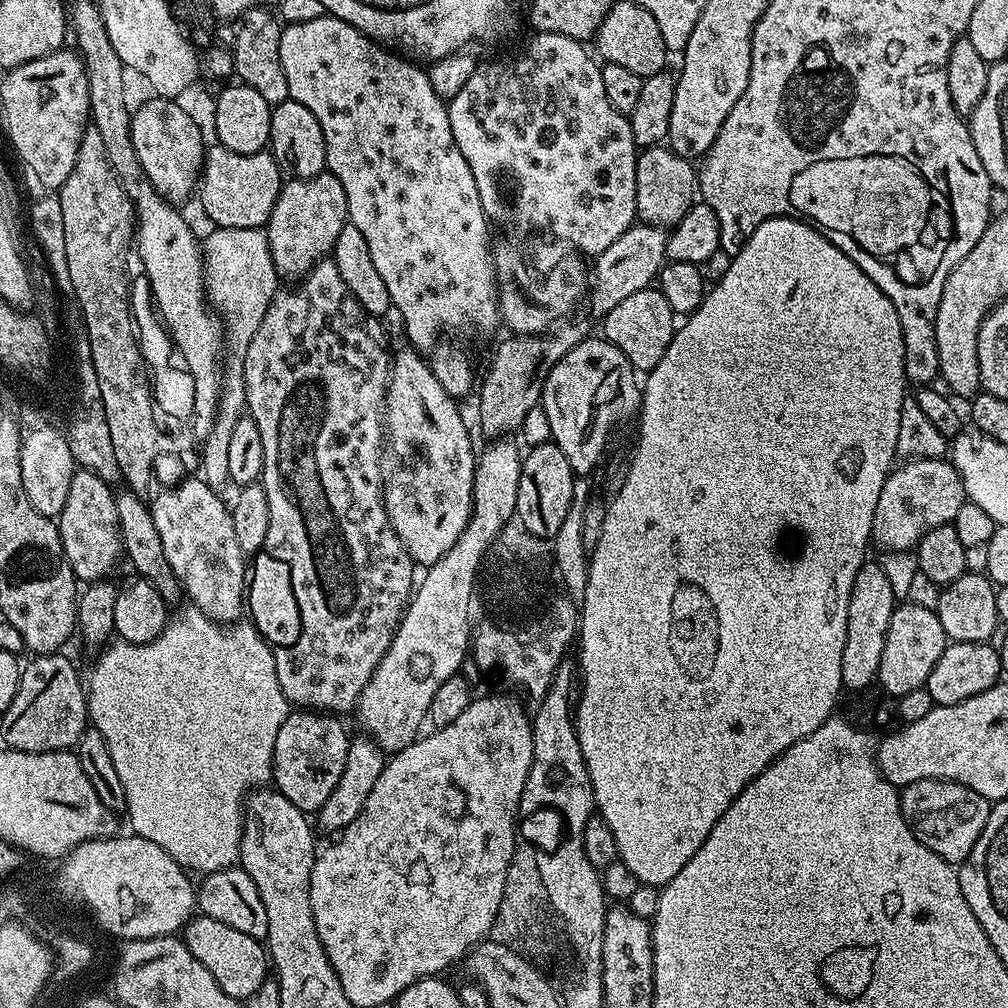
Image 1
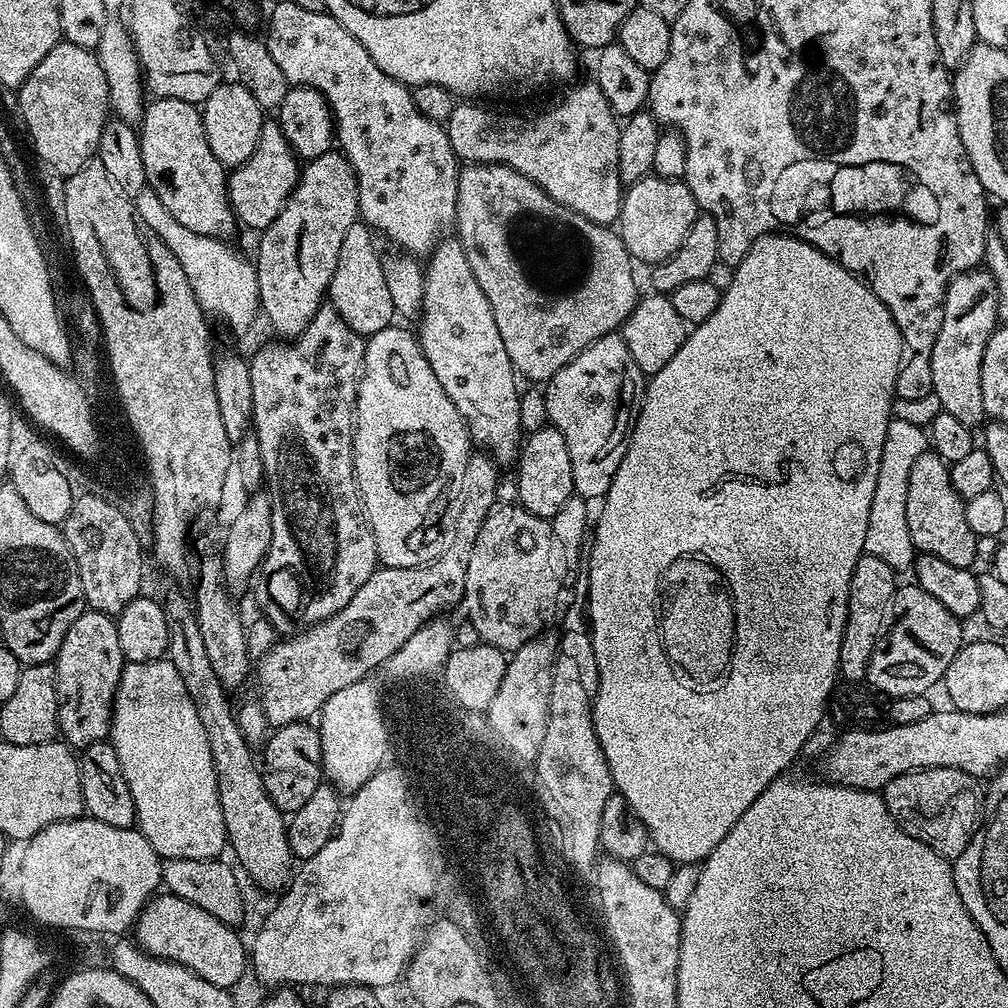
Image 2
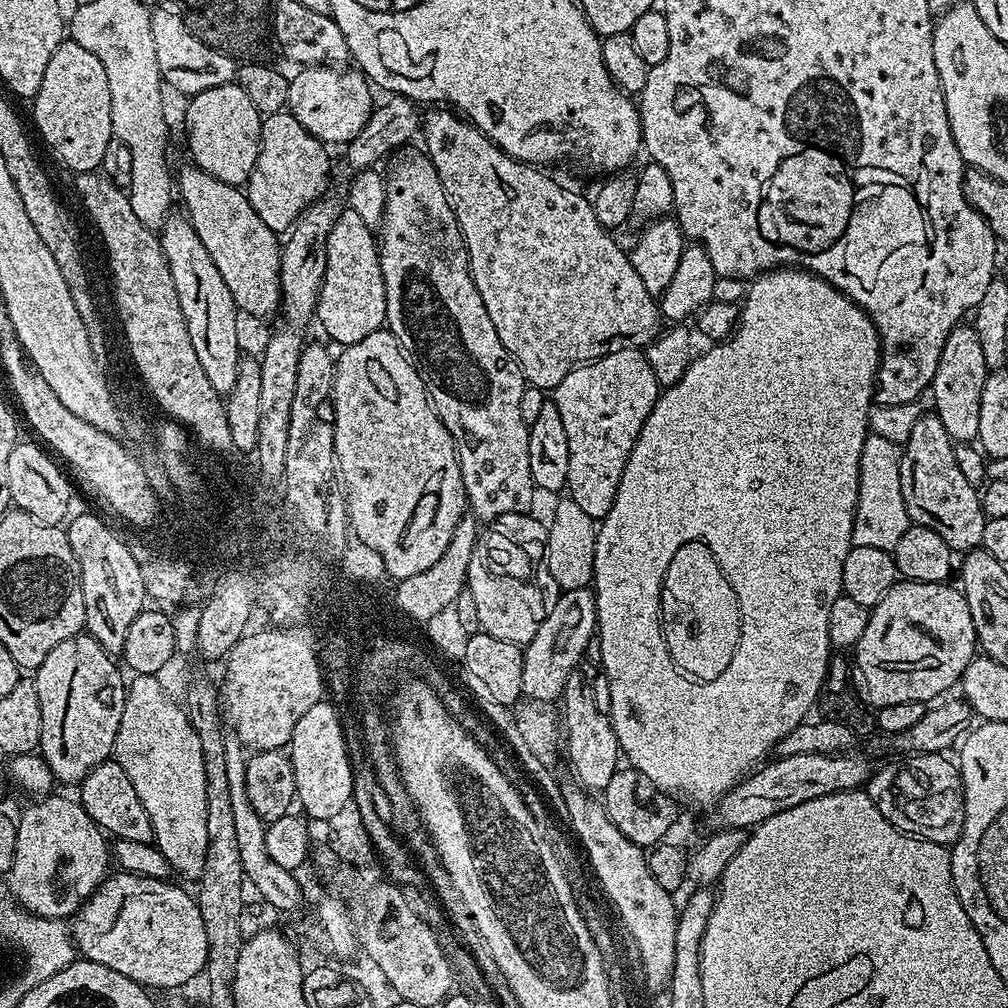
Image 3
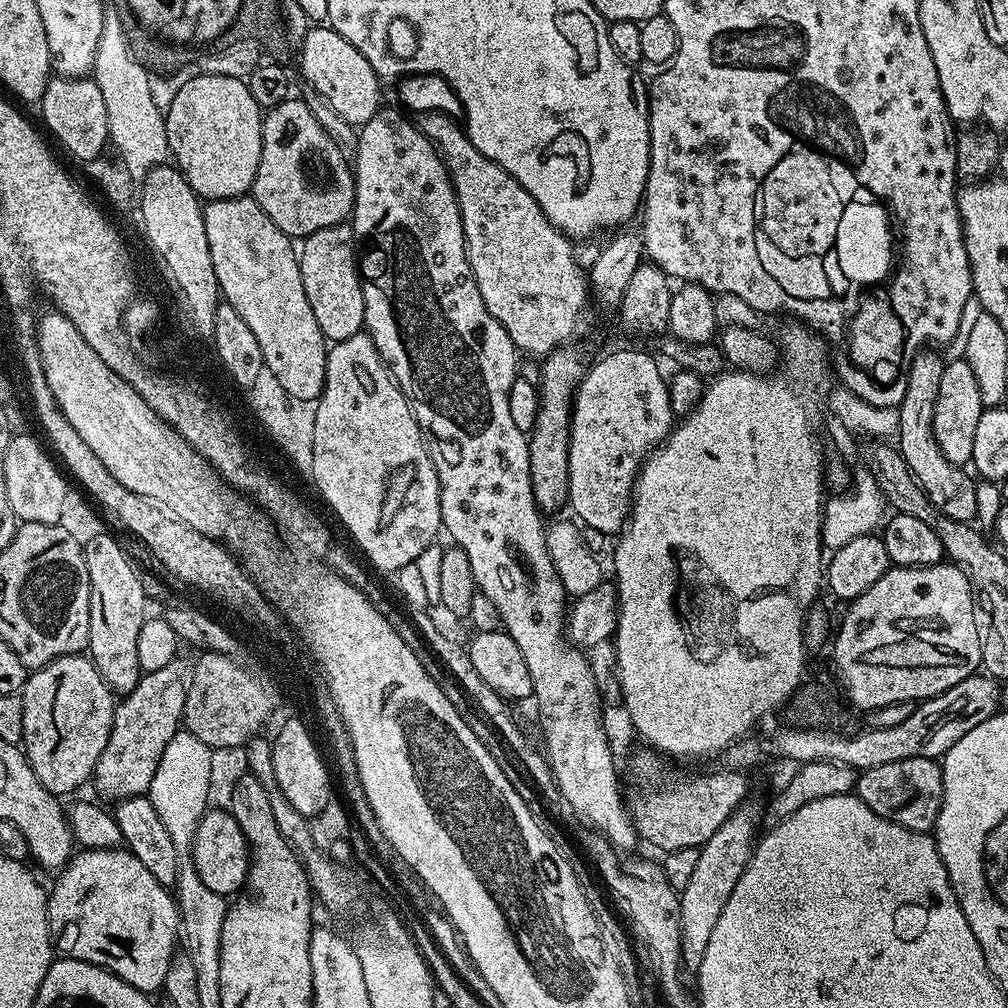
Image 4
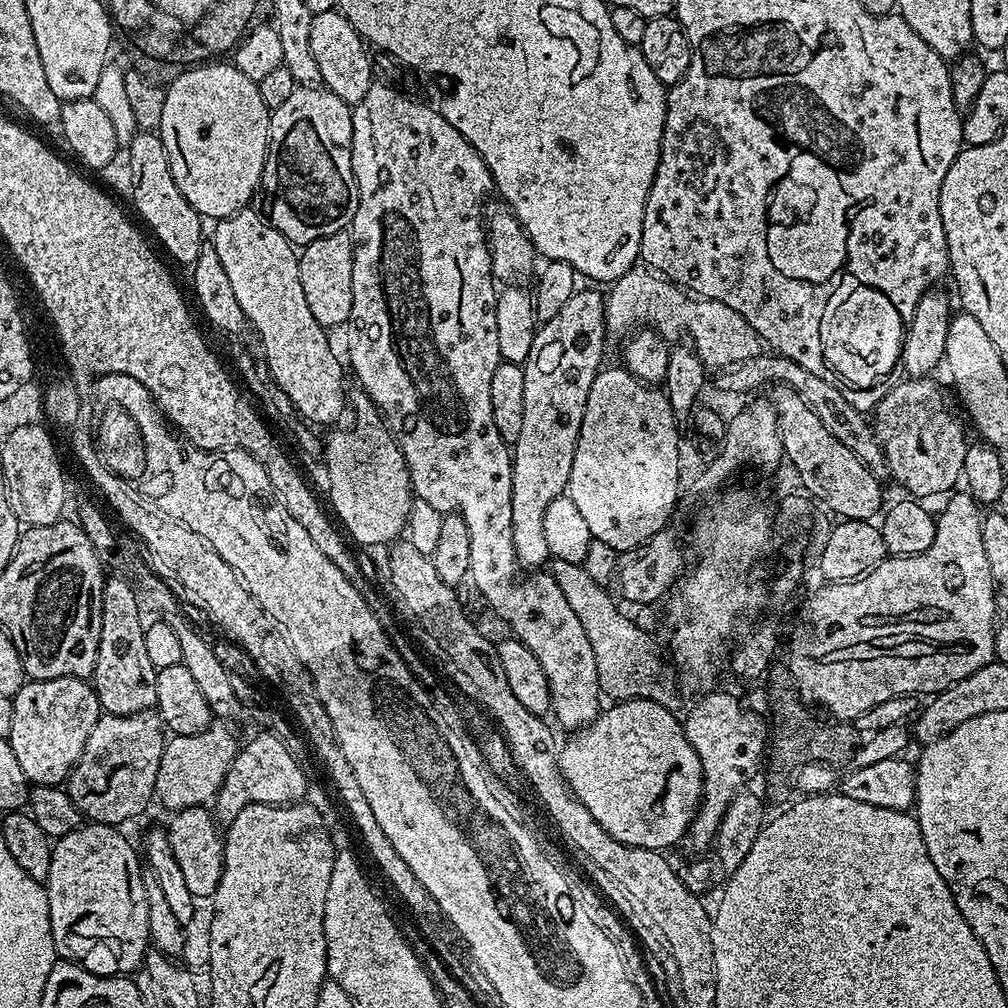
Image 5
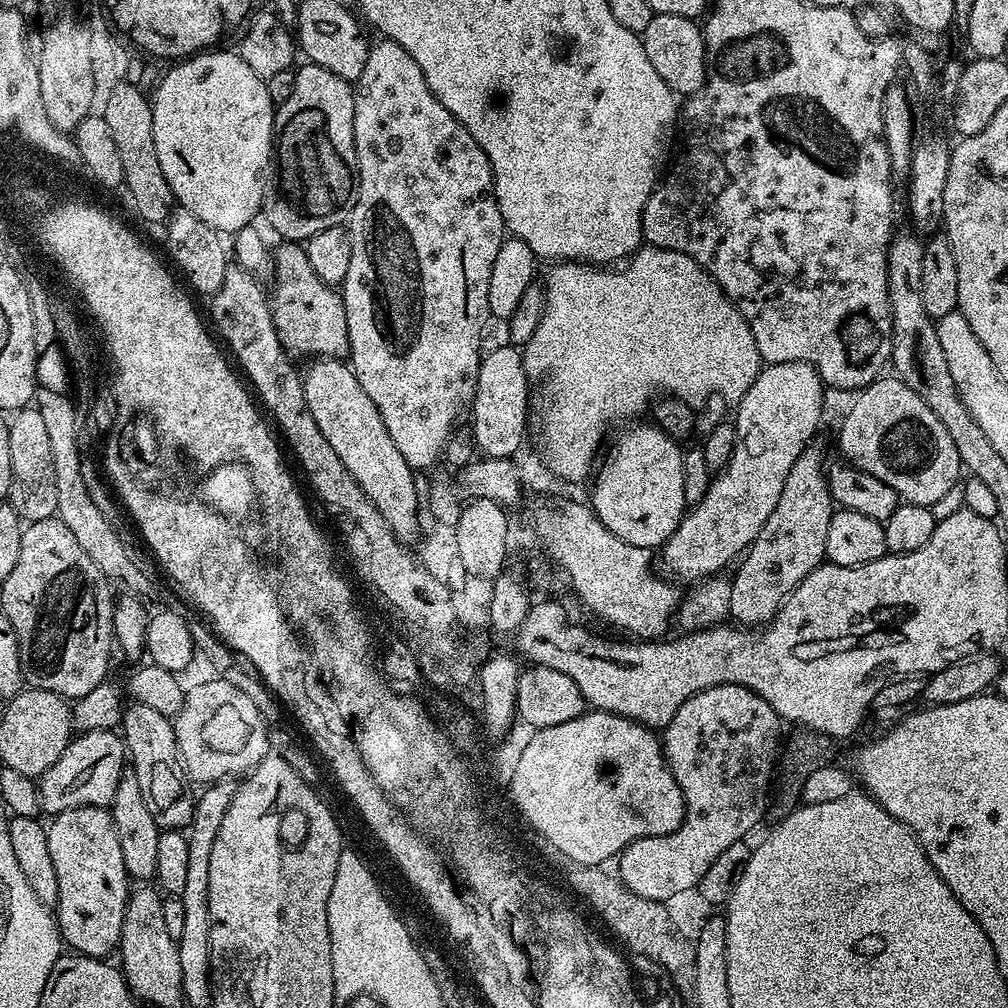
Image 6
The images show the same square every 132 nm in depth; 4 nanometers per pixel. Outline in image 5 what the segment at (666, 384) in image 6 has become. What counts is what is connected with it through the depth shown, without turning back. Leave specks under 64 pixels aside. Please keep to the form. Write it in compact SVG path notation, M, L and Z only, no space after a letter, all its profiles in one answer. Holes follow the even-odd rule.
M644 266L633 268L607 289L604 323L609 333L647 326L665 338L673 338L679 332L688 331L692 335L691 343L700 356L700 361L708 370L740 364L746 357L755 356L758 352L758 337L749 329L746 318L730 310L730 306L722 306L722 302L693 298L685 289Z

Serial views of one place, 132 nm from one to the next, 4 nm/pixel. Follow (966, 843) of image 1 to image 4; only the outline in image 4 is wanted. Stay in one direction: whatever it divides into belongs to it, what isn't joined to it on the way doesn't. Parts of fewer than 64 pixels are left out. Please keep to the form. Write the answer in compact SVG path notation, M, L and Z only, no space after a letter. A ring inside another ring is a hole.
M906 758L902 762L886 762L886 766L863 769L857 775L855 795L860 797L874 814L886 818L912 832L931 833L942 806L944 787L942 770L936 760Z

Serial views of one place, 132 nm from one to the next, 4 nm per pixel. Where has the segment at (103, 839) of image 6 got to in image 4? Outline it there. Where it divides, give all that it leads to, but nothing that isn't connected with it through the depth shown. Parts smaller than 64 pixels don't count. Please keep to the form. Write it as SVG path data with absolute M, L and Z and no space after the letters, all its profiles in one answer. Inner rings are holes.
M123 847L77 851L57 876L60 877L56 885L48 892L48 929L53 949L61 957L97 964L99 968L121 976L139 992L159 993L182 936L180 909L176 906L175 895Z

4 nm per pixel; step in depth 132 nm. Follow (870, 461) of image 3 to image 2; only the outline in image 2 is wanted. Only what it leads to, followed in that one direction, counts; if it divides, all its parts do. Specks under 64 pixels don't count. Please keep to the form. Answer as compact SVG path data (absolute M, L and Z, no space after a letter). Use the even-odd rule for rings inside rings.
M893 418L886 426L886 440L882 442L881 461L878 462L878 476L874 482L874 496L870 502L870 514L866 522L867 555L886 562L897 574L911 569L916 563L917 551L910 538L910 526L906 526L906 486L910 486L910 466L914 458L929 451L930 437L923 427L912 420Z

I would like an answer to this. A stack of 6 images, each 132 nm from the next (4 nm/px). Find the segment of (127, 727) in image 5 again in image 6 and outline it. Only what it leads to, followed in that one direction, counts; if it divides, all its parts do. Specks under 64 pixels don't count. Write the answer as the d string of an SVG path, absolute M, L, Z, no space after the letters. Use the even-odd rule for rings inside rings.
M113 729L88 730L75 735L61 758L37 779L41 811L53 816L84 805L109 807L124 774L126 757L123 737Z

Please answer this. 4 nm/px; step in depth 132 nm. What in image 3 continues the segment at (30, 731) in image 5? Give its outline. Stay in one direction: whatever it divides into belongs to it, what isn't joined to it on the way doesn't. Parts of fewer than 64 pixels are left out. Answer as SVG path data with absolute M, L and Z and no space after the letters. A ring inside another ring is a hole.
M87 634L58 642L58 646L46 654L46 662L35 669L38 707L42 710L42 738L38 752L44 757L46 766L50 766L53 781L79 785L91 768L103 764L113 755L126 695L126 680L120 677L120 672L122 673L121 665L109 652L102 650L95 638Z

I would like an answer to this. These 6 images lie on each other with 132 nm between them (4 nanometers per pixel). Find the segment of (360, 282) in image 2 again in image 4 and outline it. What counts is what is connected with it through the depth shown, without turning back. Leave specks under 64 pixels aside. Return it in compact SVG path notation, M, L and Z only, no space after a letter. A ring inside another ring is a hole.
M345 222L326 226L326 230L314 230L314 234L303 237L299 245L300 273L302 286L306 290L306 298L310 298L310 310L314 310L314 319L322 330L325 341L345 340L362 331L364 326L364 299L360 285L360 269L358 267L358 245L356 235L352 232L351 223Z

